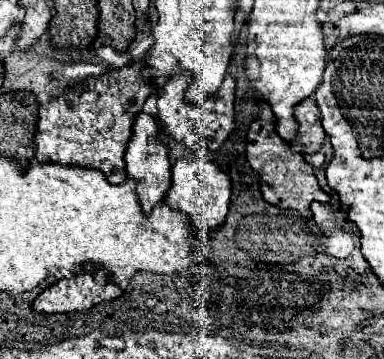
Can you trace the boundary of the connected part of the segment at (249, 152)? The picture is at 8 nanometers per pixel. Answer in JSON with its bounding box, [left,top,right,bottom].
[246,100,330,218]

